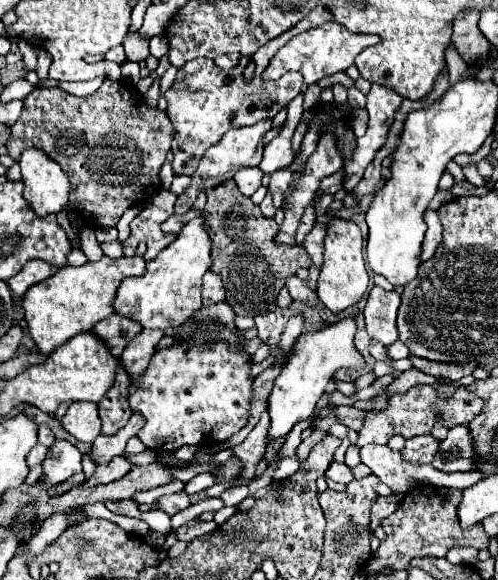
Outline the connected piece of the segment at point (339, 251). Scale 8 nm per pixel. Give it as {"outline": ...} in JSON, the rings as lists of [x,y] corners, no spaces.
{"outline":[[[322,195],[314,205],[316,205],[316,213],[320,221],[330,221],[328,223],[328,233],[326,233],[326,251],[324,251],[324,263],[320,269],[320,279],[318,279],[318,287],[316,293],[320,297],[320,301],[324,303],[324,307],[332,313],[340,313],[350,305],[356,305],[366,287],[368,287],[368,273],[366,273],[366,265],[364,265],[364,253],[362,253],[362,235],[360,229],[346,219],[334,219],[326,215],[328,203],[332,203],[332,195]]]}

